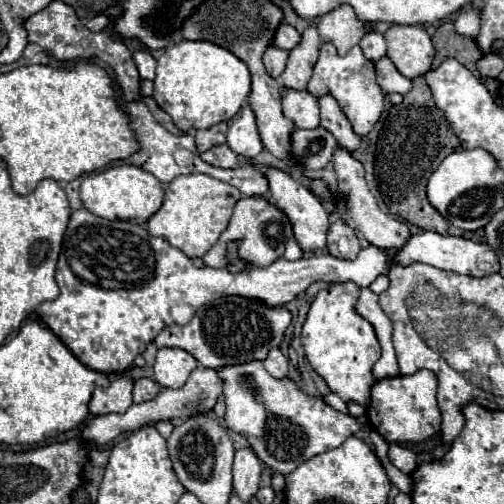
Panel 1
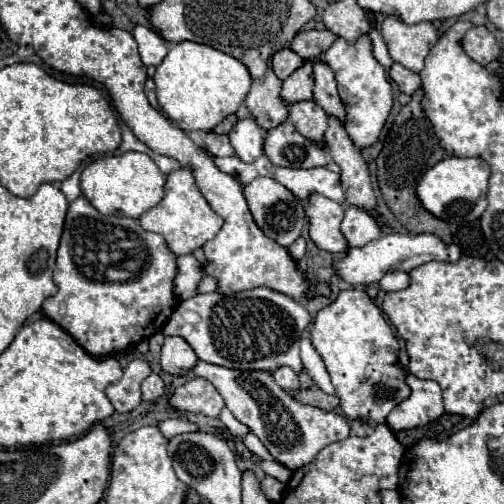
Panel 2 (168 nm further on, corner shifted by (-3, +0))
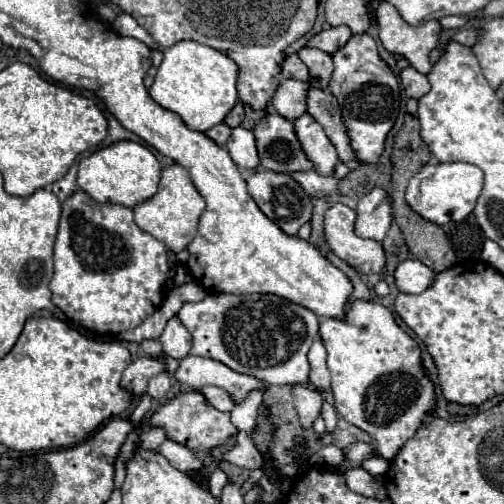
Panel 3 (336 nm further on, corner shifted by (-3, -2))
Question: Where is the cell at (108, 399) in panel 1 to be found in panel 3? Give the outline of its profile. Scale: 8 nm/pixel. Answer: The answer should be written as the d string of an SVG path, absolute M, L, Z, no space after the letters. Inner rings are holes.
M140 357L126 367L120 387L124 391L128 391L132 395L132 399L140 399L146 393L148 381L162 371L164 371L164 365L160 361L156 361L154 357Z

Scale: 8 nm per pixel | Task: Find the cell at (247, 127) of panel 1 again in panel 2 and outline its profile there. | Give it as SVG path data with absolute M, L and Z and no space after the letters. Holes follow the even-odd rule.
M254 119L238 121L236 127L228 135L230 135L230 143L236 151L236 157L242 159L244 163L252 163L264 153L262 151L264 131L258 127L258 123Z

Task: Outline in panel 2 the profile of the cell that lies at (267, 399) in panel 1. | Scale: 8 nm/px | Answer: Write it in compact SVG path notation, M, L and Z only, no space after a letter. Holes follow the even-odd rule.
M198 361L190 369L190 375L208 379L222 395L226 407L242 423L246 423L254 435L260 437L260 441L268 447L274 459L278 459L292 471L308 465L318 455L318 451L324 449L326 445L334 441L342 441L350 435L350 427L344 415L302 405L292 395L288 395L282 387L278 387L268 371L236 371L206 361Z

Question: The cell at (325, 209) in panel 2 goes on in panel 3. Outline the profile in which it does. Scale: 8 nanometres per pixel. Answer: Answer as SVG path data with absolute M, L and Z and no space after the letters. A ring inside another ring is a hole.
M334 203L324 215L324 235L330 249L350 267L362 273L382 273L386 265L384 249L372 239L362 239L354 233L356 211L344 203Z

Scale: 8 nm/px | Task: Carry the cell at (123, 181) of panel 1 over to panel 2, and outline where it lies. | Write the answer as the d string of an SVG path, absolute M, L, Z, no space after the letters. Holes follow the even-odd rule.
M128 151L122 155L108 155L88 163L80 175L80 189L84 197L104 215L124 215L138 219L144 211L152 209L164 197L166 177L158 165L146 155Z

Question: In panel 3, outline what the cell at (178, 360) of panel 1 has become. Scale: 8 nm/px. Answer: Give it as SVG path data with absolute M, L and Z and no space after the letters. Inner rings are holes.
M172 317L164 329L164 333L160 335L160 343L162 349L168 357L172 359L184 359L190 353L192 347L192 337L186 331L186 327L178 321L178 317Z

